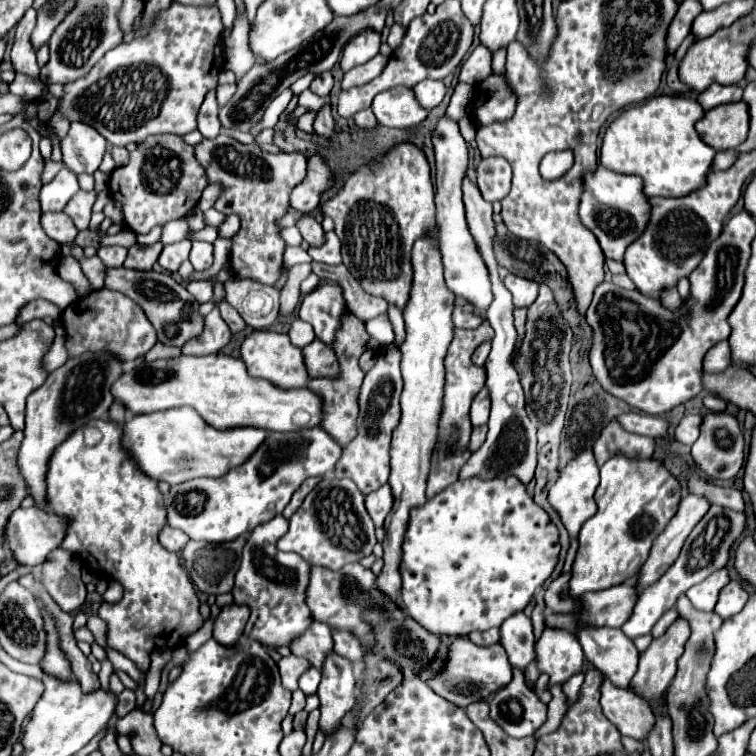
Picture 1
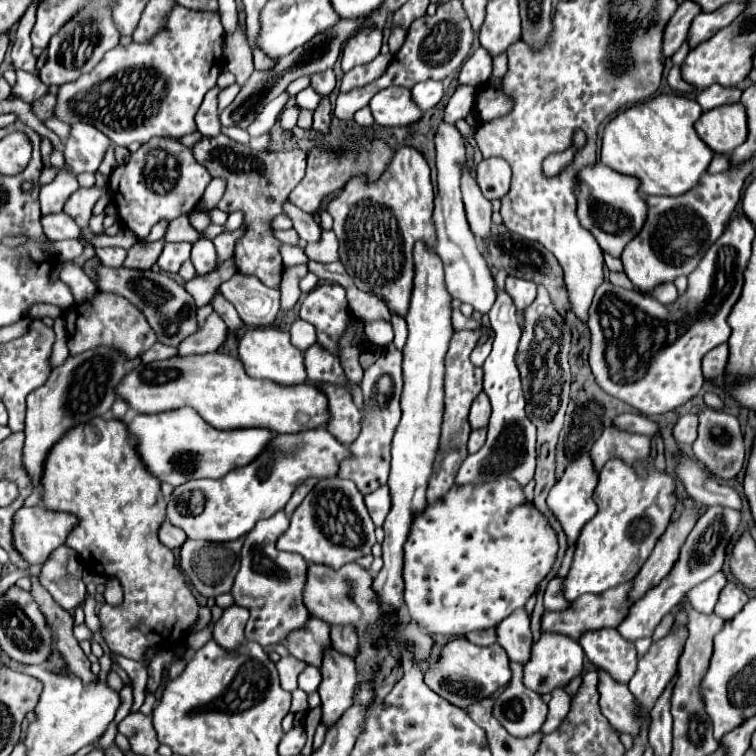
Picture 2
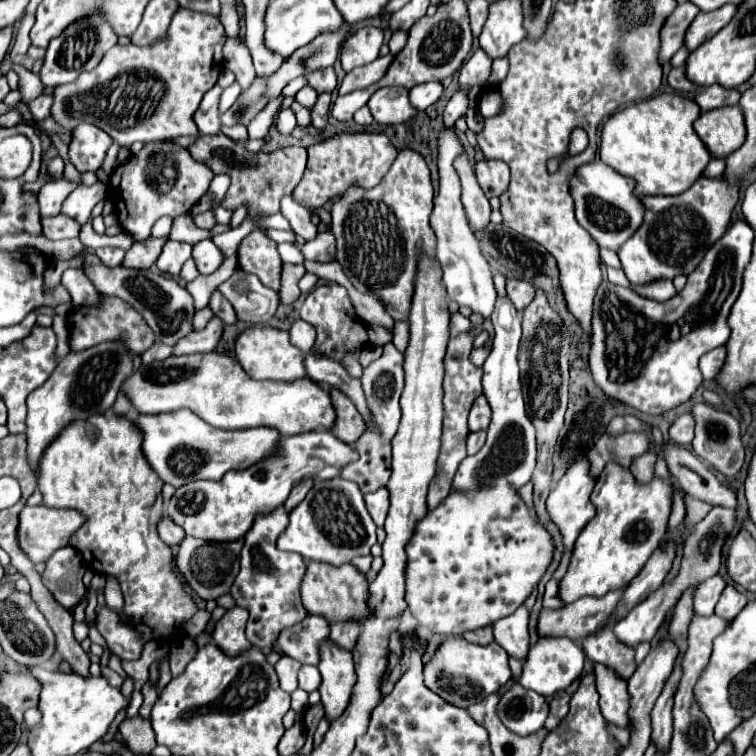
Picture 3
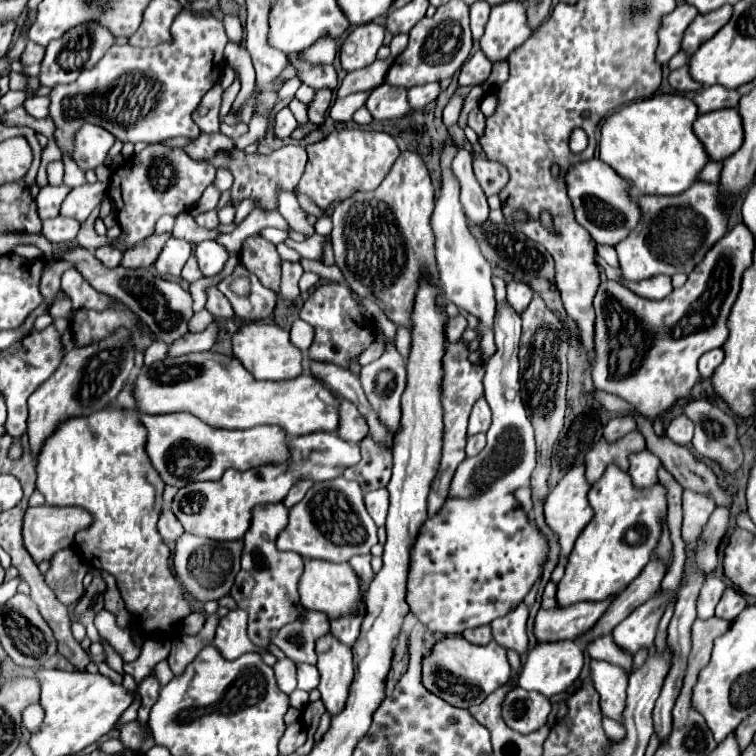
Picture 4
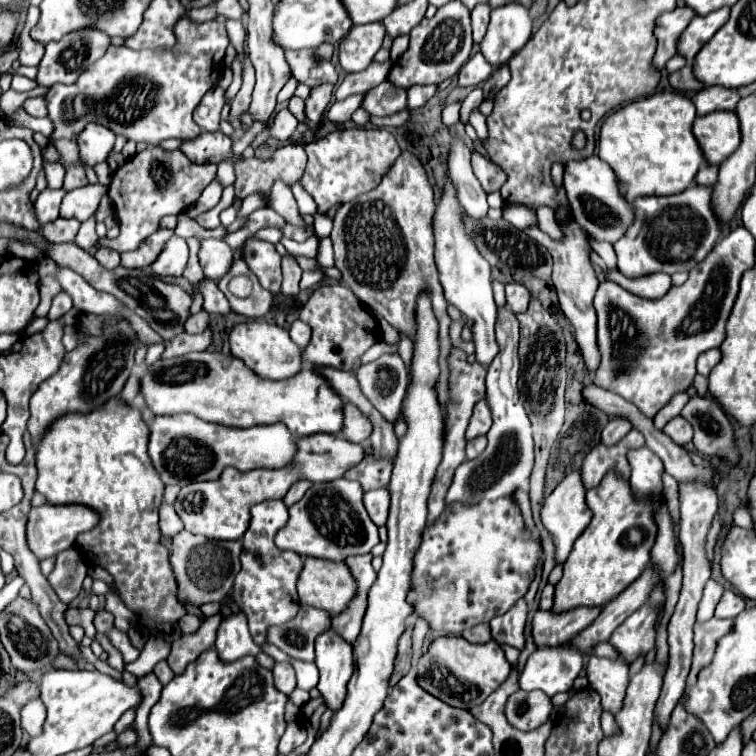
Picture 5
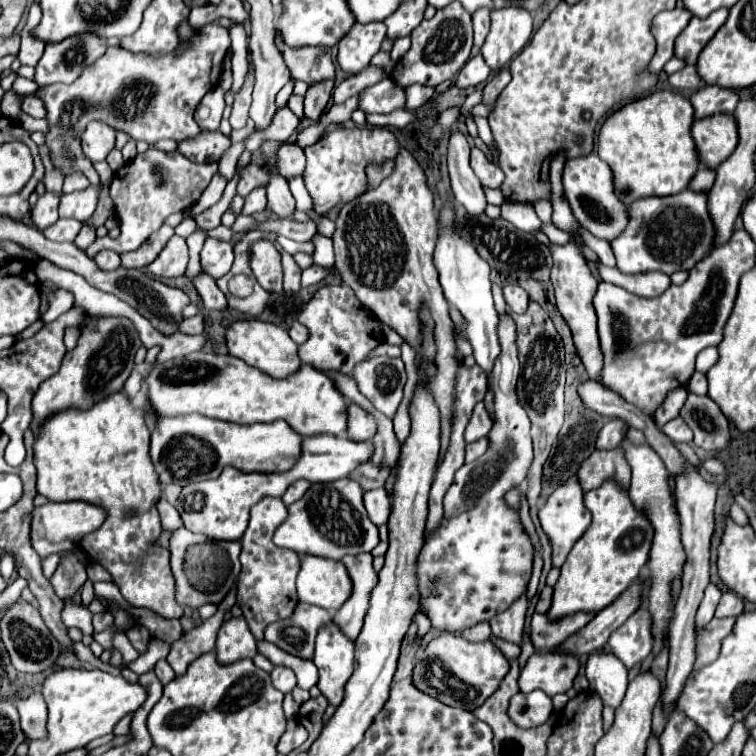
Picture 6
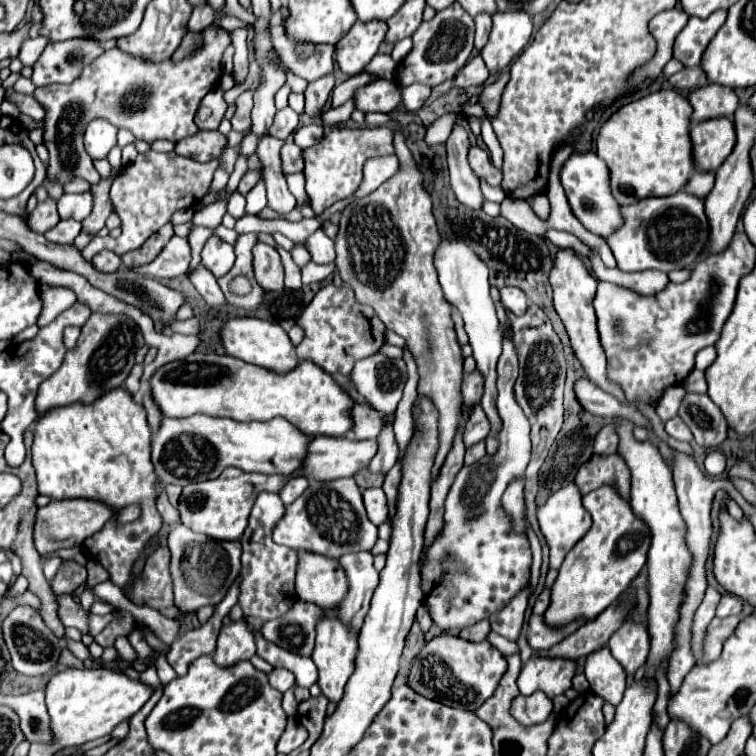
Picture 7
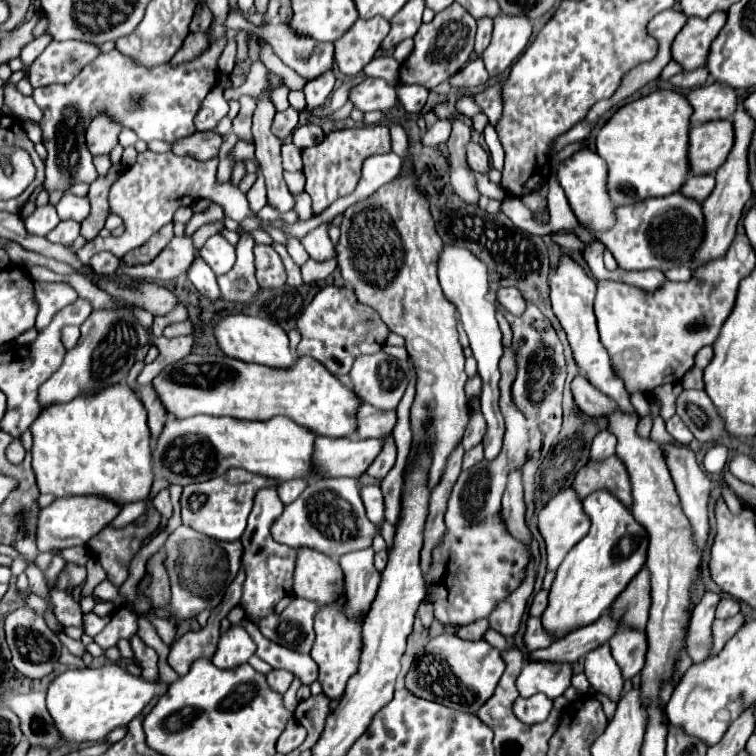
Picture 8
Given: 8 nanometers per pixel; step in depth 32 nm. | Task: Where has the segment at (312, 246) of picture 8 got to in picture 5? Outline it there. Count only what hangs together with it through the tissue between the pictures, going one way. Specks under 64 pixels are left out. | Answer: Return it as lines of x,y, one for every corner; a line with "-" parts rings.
320,238
320,250
318,250
318,264
322,266
334,266
334,252
330,238

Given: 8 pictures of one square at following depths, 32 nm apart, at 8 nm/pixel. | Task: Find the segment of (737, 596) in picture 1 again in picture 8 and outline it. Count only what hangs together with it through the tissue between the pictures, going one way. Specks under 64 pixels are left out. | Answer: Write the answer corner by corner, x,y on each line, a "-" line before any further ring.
724,596
718,604
716,610
716,618
728,618
728,616
736,616
740,612
740,600
734,600
732,596

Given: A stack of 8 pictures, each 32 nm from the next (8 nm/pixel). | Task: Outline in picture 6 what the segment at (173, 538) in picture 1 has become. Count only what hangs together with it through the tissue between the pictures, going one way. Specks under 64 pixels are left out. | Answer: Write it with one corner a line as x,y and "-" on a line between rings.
162,496
162,500
160,500
160,504
158,504
158,512
160,512
160,520
162,520
162,530
164,532
174,532
174,530
178,530
180,526
182,526
182,520
180,520
180,514
176,512
176,508
174,506
170,506
168,502
166,502
166,498

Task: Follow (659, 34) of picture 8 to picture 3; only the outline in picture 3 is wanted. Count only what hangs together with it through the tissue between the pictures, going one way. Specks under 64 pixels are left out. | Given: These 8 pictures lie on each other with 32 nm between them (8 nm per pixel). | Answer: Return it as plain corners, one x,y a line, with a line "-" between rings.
692,2
680,4
672,16
666,20
662,28
662,46
660,46
660,62
668,62
684,44
684,34
690,26
690,22
696,18
700,8

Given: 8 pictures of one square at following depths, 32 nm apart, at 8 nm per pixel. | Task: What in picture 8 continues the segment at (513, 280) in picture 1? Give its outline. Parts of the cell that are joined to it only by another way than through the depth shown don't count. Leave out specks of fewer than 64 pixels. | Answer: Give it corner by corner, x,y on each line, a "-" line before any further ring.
500,288
498,290
498,302
514,316
522,316
526,310
526,300
518,288

